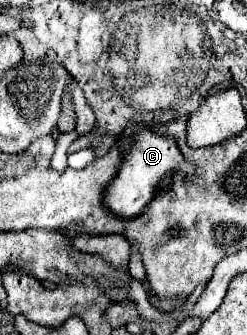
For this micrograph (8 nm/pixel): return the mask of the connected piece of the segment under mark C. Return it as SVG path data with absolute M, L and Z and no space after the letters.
M140 131L138 135L134 135L132 147L122 157L122 163L118 167L116 177L108 183L102 203L114 215L118 215L122 219L134 219L154 199L156 187L160 185L160 181L166 175L172 175L176 171L182 171L186 177L194 177L194 173L196 173L196 167L192 163L186 163L184 155L180 153L176 139L156 135L152 131Z

